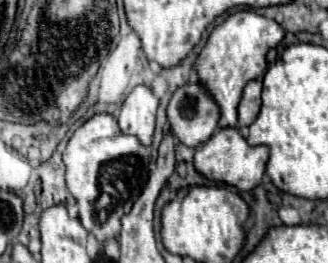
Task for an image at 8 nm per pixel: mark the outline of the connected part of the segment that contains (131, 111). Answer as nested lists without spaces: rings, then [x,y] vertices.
[[[136,86],[128,98],[124,100],[118,124],[124,134],[134,134],[138,140],[146,146],[152,142],[154,126],[156,126],[156,110],[158,110],[160,98],[152,92],[150,86]]]

